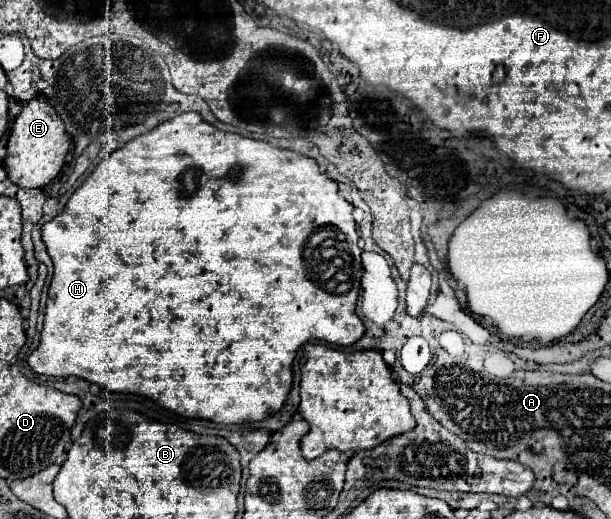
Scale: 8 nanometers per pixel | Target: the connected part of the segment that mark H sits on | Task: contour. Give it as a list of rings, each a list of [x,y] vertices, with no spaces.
[[[182,113],[164,121],[102,161],[82,187],[74,191],[64,211],[42,225],[42,241],[54,261],[54,277],[48,291],[42,339],[38,349],[30,355],[28,365],[40,375],[80,377],[109,392],[148,397],[160,407],[188,419],[208,419],[226,425],[262,421],[278,413],[288,399],[294,381],[292,363],[304,343],[326,341],[350,347],[362,339],[366,331],[362,319],[356,315],[362,251],[358,247],[358,229],[352,219],[352,209],[354,207],[338,195],[338,183],[330,181],[310,157],[238,133],[224,133],[202,121],[198,113]]]

